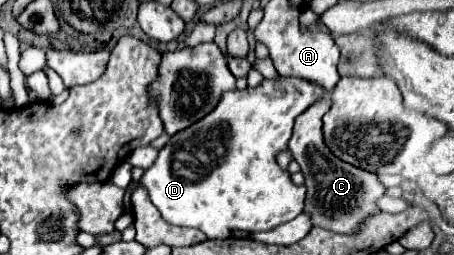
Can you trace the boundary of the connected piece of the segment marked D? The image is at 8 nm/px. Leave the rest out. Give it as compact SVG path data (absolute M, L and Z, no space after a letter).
M278 75L278 79L264 79L258 87L226 91L214 111L210 111L192 127L172 135L170 141L160 149L156 163L144 171L140 181L132 181L130 187L144 187L150 195L150 201L158 207L168 223L196 227L204 231L208 239L228 239L236 229L248 233L268 231L280 223L286 223L302 213L306 187L296 187L290 181L290 173L278 167L276 155L288 149L294 119L324 95L326 91L312 81L282 75Z

